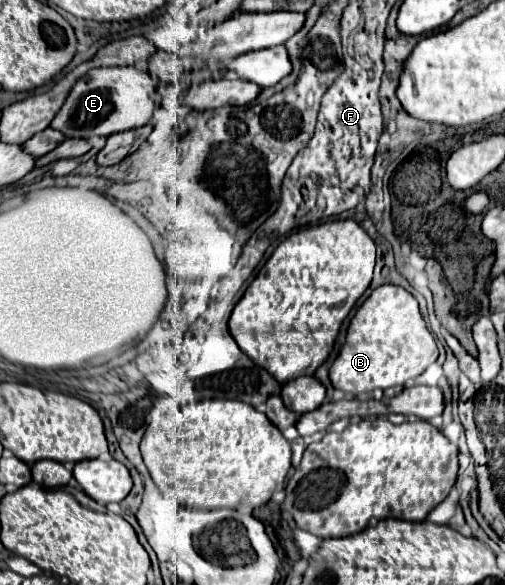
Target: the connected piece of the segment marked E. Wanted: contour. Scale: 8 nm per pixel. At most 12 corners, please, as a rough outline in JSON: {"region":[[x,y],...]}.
{"region":[[136,66],[92,68],[52,128],[66,138],[146,126],[156,88]]}

